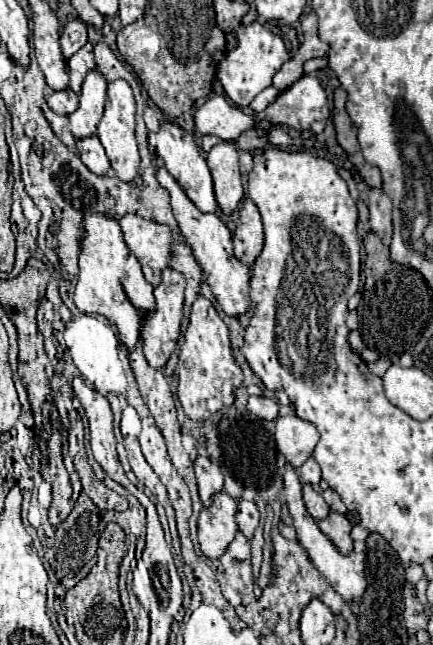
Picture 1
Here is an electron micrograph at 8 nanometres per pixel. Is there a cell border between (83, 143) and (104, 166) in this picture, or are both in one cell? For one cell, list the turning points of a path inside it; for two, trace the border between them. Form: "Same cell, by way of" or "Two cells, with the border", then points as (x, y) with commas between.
Same cell, by way of (100, 152)

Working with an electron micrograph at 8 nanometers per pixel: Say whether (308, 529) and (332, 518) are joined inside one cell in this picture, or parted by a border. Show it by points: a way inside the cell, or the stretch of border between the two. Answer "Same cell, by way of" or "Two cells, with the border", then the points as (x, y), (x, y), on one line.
Two cells, with the border (317, 521), (320, 530), (330, 538), (334, 546), (342, 554), (349, 554), (353, 549)

